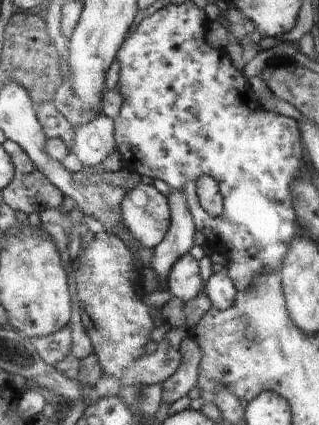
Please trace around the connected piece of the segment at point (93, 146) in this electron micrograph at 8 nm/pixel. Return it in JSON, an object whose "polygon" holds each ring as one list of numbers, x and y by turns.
{"polygon":[[102,114,90,125,76,125,74,147,71,148,79,161,86,167,106,161,115,151,120,152,116,139,115,119]]}

